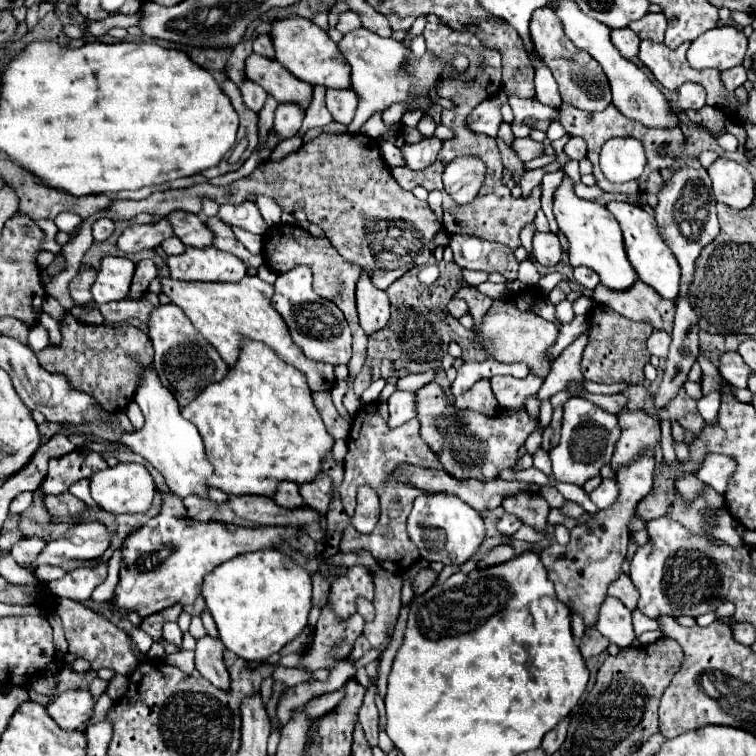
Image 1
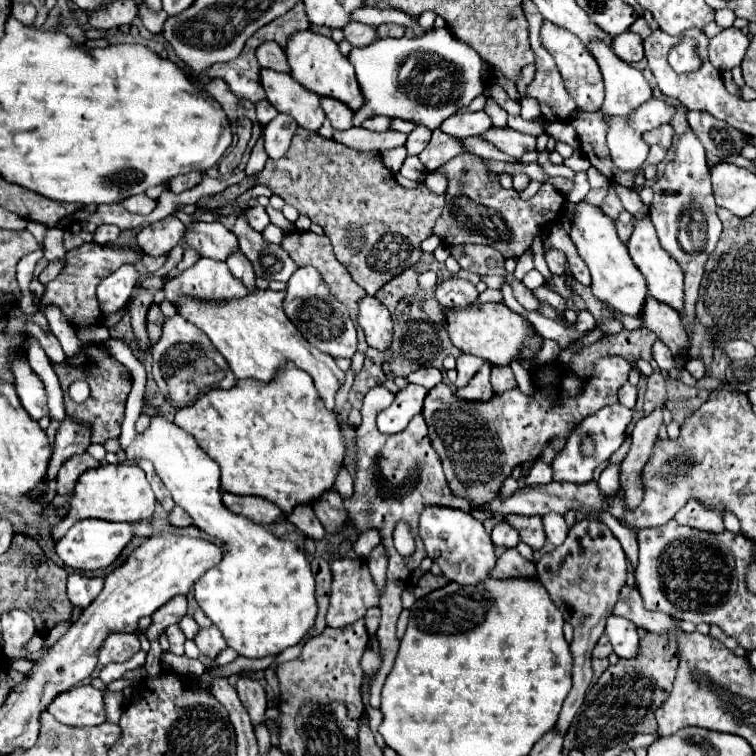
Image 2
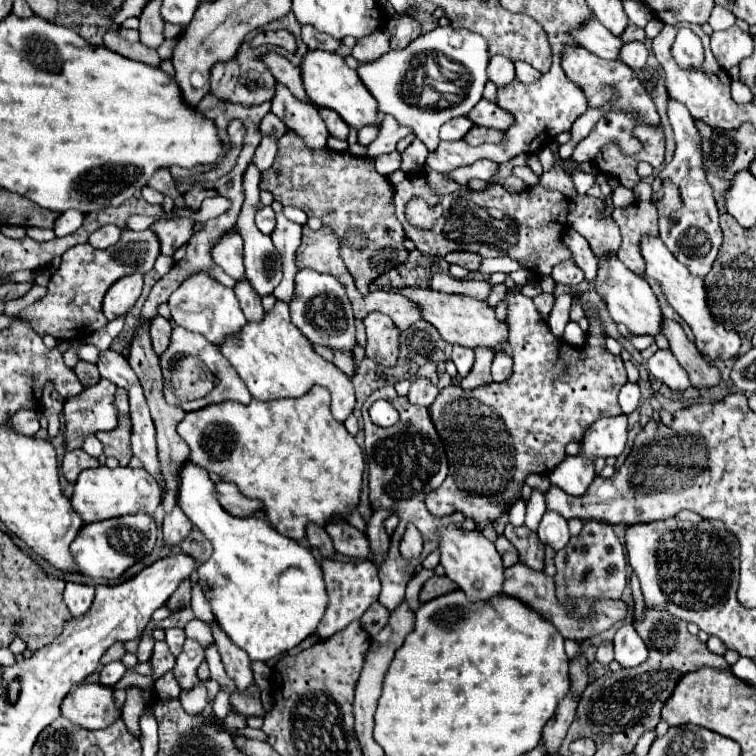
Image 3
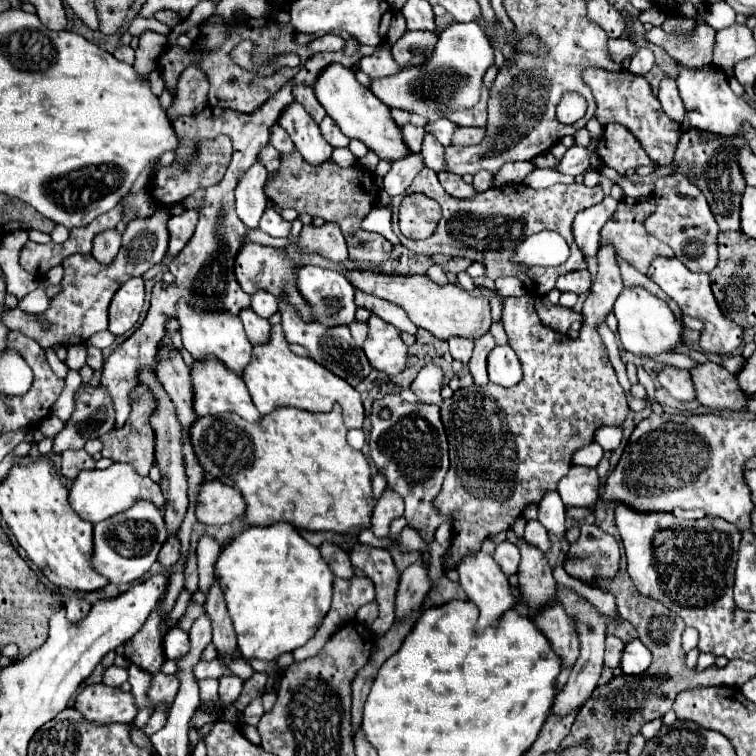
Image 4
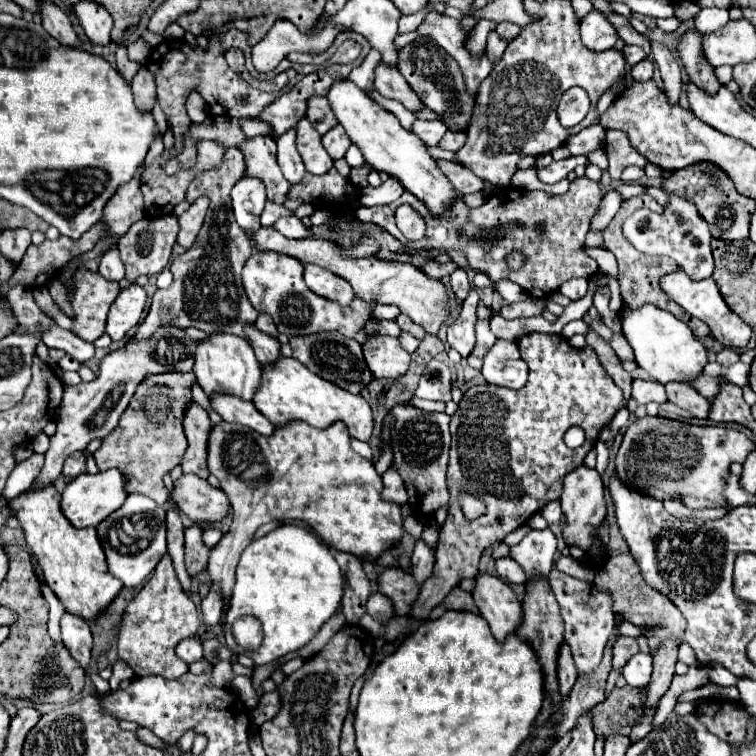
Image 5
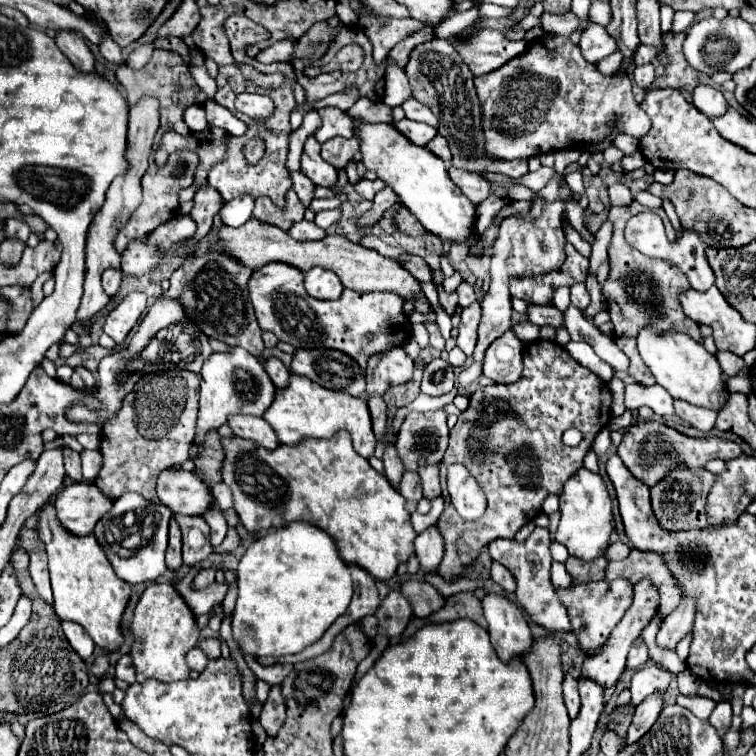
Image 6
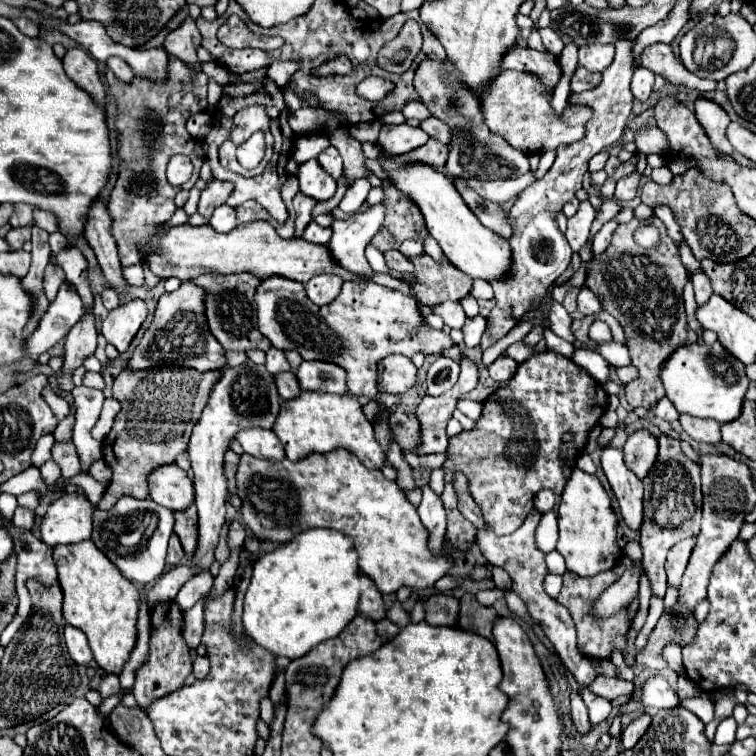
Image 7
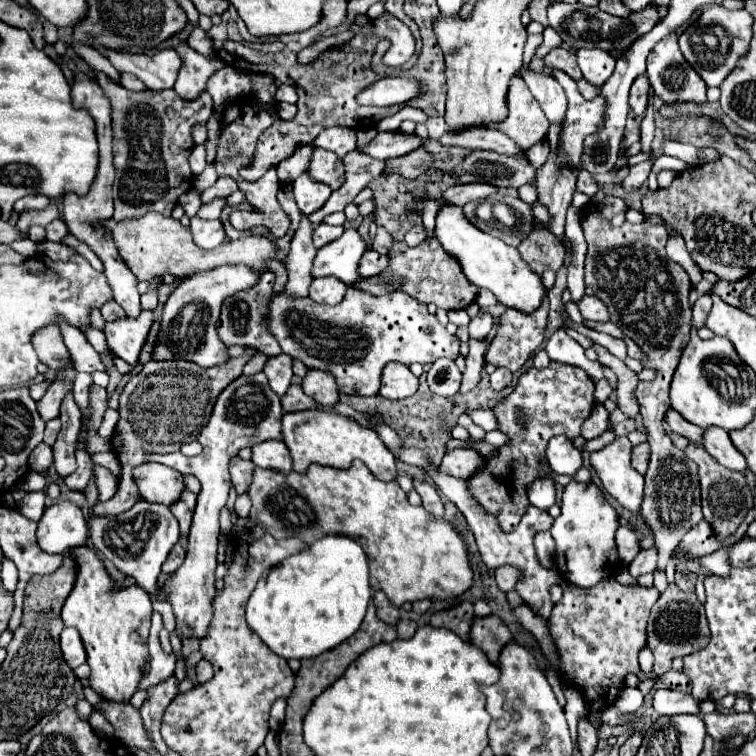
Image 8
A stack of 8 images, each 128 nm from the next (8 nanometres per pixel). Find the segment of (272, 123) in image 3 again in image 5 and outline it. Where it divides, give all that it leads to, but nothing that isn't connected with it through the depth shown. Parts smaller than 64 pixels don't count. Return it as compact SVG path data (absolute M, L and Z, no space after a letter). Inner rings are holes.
M288 130L286 134L282 134L276 144L278 144L278 164L284 172L284 176L290 180L290 184L296 184L302 180L302 176L306 174L306 168L302 164L302 158L296 150L296 144L294 144L294 130Z

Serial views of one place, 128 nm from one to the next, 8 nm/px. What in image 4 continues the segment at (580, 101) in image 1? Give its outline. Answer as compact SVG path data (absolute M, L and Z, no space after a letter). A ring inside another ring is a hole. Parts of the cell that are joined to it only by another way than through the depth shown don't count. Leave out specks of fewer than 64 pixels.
M588 68L588 70L582 70L582 78L584 78L584 84L592 90L592 94L596 98L596 104L598 104L596 118L602 126L606 126L610 122L618 122L618 124L626 126L644 146L648 156L652 156L652 160L656 160L660 166L666 166L674 160L680 126L662 112L660 100L652 94L652 88L644 76L630 74L628 70L612 72L612 70Z

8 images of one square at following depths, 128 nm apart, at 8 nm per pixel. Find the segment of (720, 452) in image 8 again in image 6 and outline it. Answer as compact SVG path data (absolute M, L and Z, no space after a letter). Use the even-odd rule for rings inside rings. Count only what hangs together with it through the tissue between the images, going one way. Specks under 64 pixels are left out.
M680 398L674 400L674 410L684 422L688 422L690 426L694 426L702 432L712 430L714 422L716 422L716 416L718 416L716 410L704 410L702 406L692 406L690 402L684 402Z

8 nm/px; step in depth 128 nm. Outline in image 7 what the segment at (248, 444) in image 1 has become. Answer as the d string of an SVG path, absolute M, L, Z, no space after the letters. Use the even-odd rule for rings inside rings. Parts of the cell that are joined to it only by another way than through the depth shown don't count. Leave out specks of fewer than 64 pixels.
M348 450L308 454L300 462L292 462L288 458L280 462L268 462L262 458L252 458L250 454L242 454L236 470L236 488L238 496L244 498L240 512L246 514L246 526L266 530L266 538L272 542L284 542L296 532L300 534L308 528L332 528L352 538L358 550L360 570L374 580L380 592L396 592L404 584L414 590L422 590L450 572L450 558L446 556L446 552L442 556L434 556L426 548L428 530L424 528L416 508L408 502L404 492L400 492L396 482L386 480L380 470L368 470L354 454L348 454Z

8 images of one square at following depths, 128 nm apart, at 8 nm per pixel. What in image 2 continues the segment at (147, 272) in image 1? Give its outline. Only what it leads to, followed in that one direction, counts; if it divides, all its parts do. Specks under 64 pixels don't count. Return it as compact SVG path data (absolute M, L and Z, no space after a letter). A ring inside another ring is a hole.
M138 284L136 290L138 290L136 298L132 298L128 302L128 312L132 316L132 328L134 328L134 336L138 340L138 348L148 350L150 340L148 340L148 334L146 334L146 310L152 304L152 292L148 288L144 288L142 284Z

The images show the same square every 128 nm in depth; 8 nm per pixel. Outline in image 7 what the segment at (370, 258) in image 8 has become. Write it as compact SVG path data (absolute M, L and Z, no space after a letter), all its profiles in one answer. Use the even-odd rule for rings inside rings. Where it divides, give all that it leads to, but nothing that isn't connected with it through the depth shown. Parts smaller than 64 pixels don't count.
M398 250L384 252L384 258L386 258L388 268L392 268L392 270L398 270L398 272L414 272L414 264L408 258L404 258Z

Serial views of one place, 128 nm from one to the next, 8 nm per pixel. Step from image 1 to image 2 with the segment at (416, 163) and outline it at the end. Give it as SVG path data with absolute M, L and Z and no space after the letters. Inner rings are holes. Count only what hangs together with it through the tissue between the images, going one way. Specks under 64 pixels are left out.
M436 128L434 134L432 134L432 140L418 154L418 158L426 166L428 172L434 172L438 166L442 166L444 162L448 162L450 158L454 158L454 156L458 156L462 152L464 152L464 148L456 138L444 134L440 128Z

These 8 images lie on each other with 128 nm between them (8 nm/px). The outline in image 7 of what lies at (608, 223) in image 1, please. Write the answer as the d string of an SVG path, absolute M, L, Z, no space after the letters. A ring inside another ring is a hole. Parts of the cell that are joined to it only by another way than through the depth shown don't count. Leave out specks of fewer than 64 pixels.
M704 342L680 346L668 356L668 362L660 366L660 380L666 396L678 412L696 418L714 418L718 422L730 422L740 416L742 400L750 382L744 374L744 364L738 358L732 358L720 342L714 342L712 346Z

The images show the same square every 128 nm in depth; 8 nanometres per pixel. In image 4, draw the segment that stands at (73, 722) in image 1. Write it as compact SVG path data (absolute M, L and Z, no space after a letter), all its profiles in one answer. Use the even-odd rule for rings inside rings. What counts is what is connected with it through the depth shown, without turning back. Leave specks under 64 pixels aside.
M106 684L86 686L76 696L74 710L78 710L84 716L84 720L92 724L130 724L136 716L136 704L132 694Z

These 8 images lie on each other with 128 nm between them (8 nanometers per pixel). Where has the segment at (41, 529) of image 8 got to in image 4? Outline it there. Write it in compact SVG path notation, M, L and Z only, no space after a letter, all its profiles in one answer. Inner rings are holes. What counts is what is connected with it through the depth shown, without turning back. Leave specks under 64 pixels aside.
M112 464L106 470L96 470L96 468L84 470L78 474L78 478L74 480L74 484L70 488L70 506L74 508L74 512L80 518L84 518L92 524L128 510L136 500L142 500L142 498L150 500L158 508L162 508L166 504L166 498L162 496L160 486L156 482L152 482L150 476L140 476L128 464Z

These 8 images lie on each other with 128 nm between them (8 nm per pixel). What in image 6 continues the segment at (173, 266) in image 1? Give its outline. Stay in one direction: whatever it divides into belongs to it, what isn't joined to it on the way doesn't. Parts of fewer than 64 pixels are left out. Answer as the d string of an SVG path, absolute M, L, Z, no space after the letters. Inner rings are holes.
M230 346L226 352L214 352L208 362L204 362L200 370L200 414L196 424L196 444L202 442L202 436L208 430L216 430L226 424L230 414L252 414L262 416L270 402L274 400L276 386L272 384L270 376L264 372L260 360L248 354L240 346Z

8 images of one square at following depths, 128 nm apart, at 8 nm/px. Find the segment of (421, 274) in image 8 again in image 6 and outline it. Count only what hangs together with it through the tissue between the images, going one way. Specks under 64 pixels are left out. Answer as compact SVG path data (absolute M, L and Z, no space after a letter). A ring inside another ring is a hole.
M438 288L438 296L440 296L440 304L442 304L442 308L444 308L448 314L452 314L454 308L458 306L458 296L456 296L456 292L446 294L442 288Z

